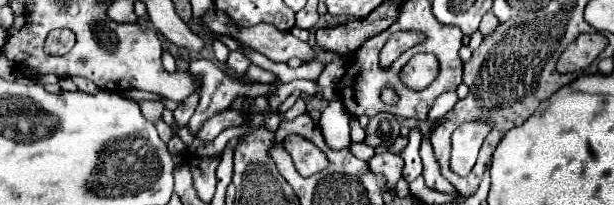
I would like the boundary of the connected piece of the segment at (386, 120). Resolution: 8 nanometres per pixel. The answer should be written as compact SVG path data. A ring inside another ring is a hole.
M377 114L369 120L365 128L365 144L379 148L379 146L391 146L395 138L399 136L399 124L393 114Z

